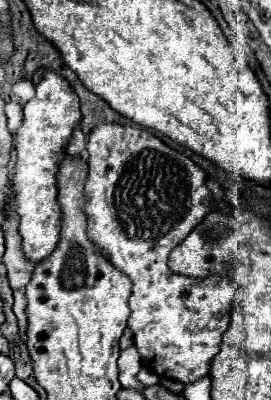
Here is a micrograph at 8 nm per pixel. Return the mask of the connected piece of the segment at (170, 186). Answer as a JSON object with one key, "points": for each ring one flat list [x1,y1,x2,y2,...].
{"points":[[103,124,97,126,87,144,89,152,89,178,87,178,87,216,89,238,109,258,113,266,123,270,133,280,133,294,129,298,129,328,133,330,133,344,141,354,143,366,165,378,183,384,195,382,209,372,213,356,219,352,221,336,229,326,229,308,235,298,235,286,229,270,221,276,211,275,202,279,190,278,173,272,167,266,169,252,187,238,187,234,205,220,213,210,219,210,207,188,207,172,199,168,189,156,165,146,151,132,137,126]]}

